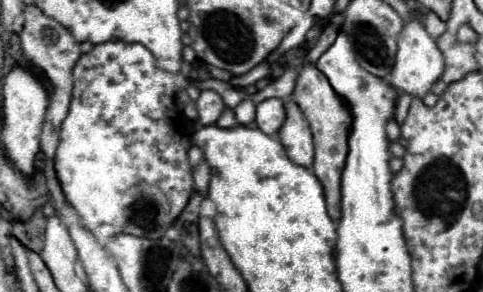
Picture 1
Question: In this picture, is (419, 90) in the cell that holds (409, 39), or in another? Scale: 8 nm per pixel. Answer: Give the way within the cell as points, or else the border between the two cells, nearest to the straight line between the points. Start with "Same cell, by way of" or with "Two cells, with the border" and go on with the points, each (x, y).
Same cell, by way of (418, 34), (421, 47)

